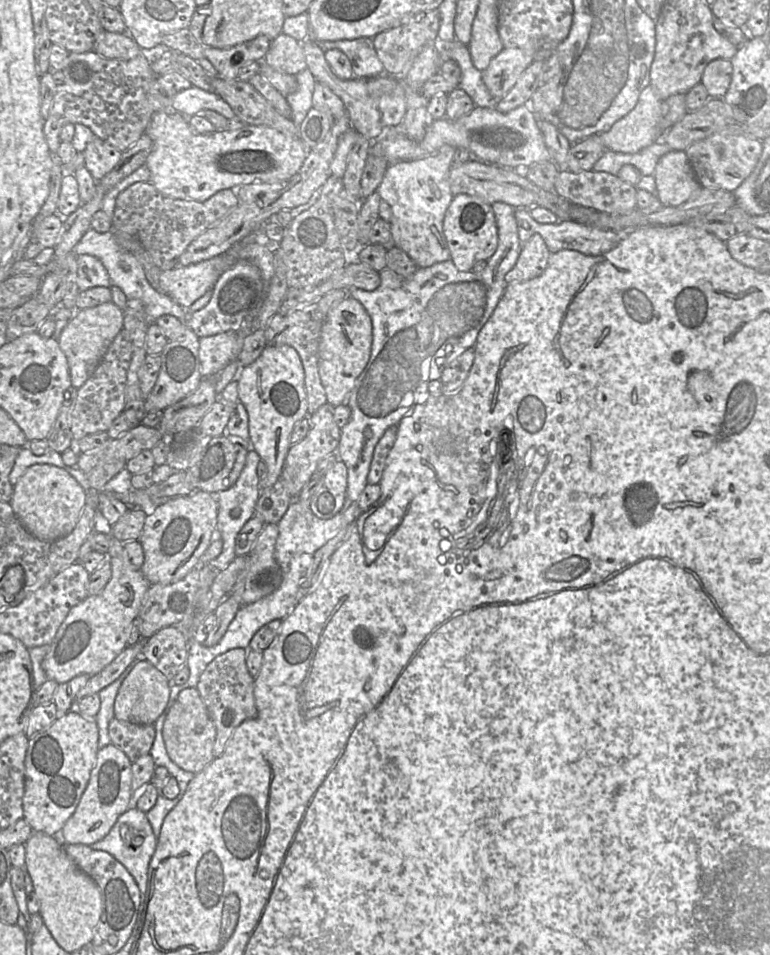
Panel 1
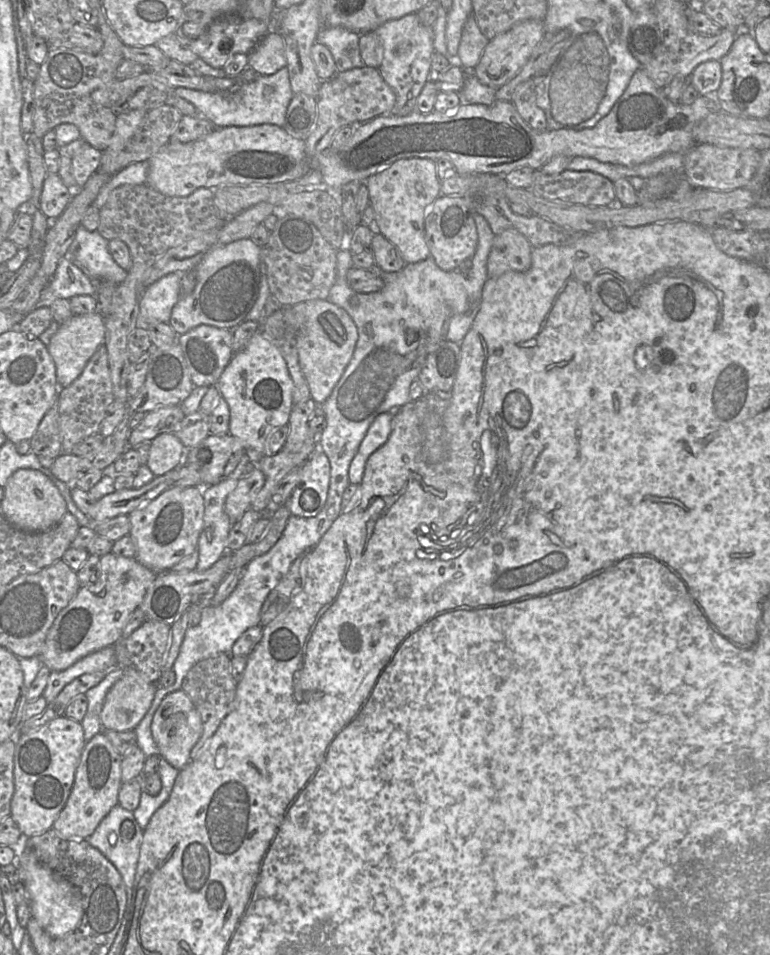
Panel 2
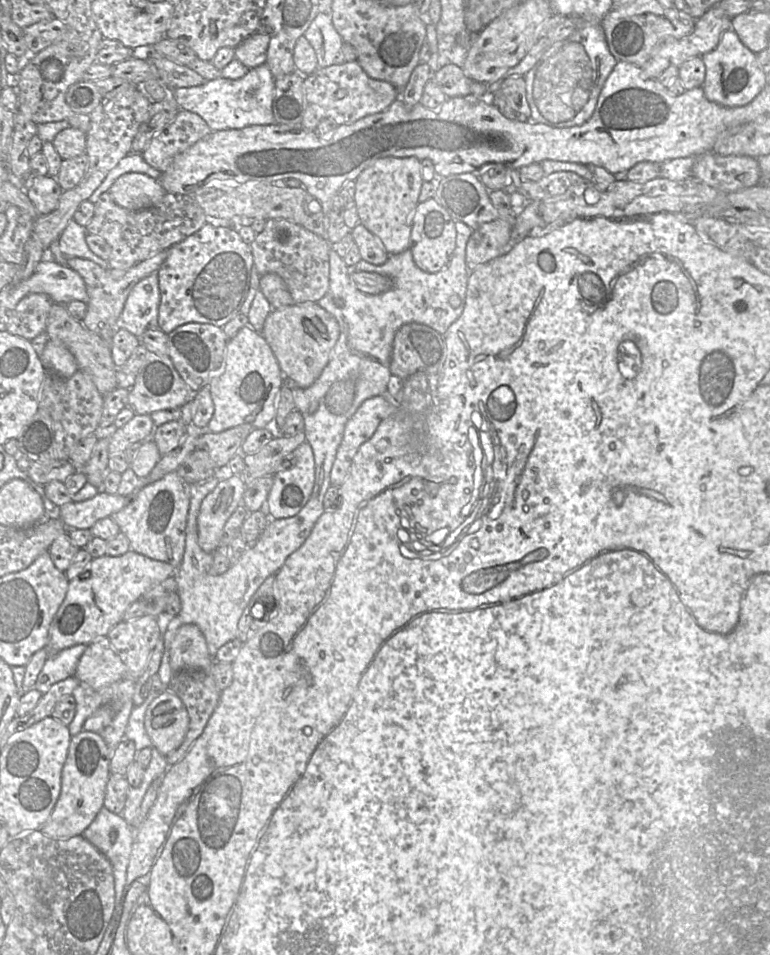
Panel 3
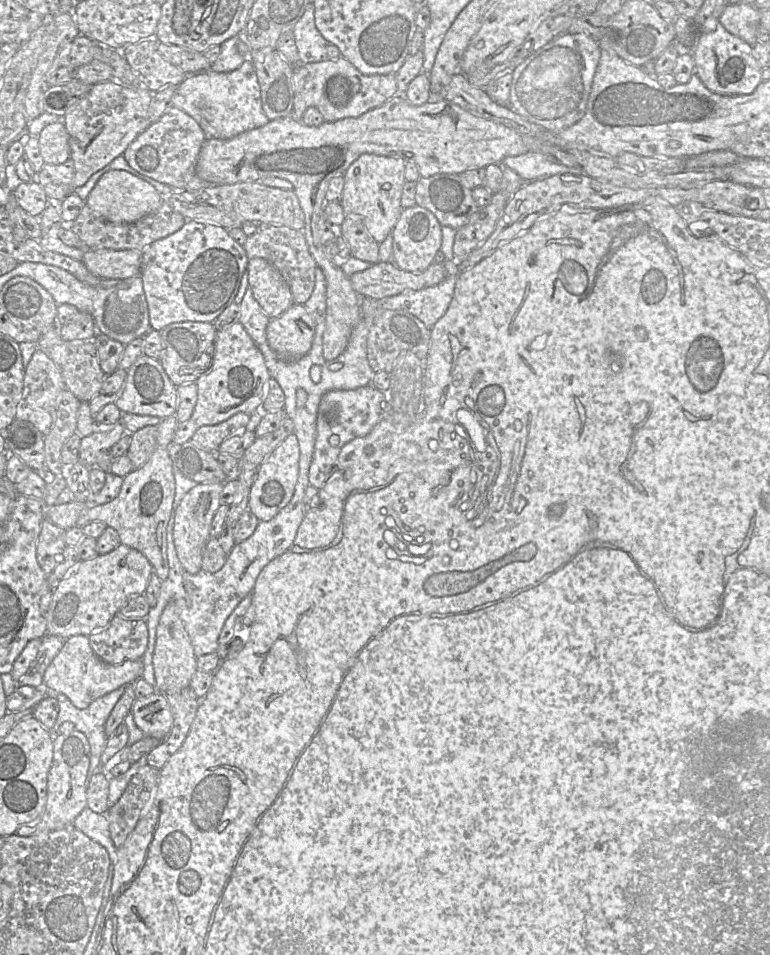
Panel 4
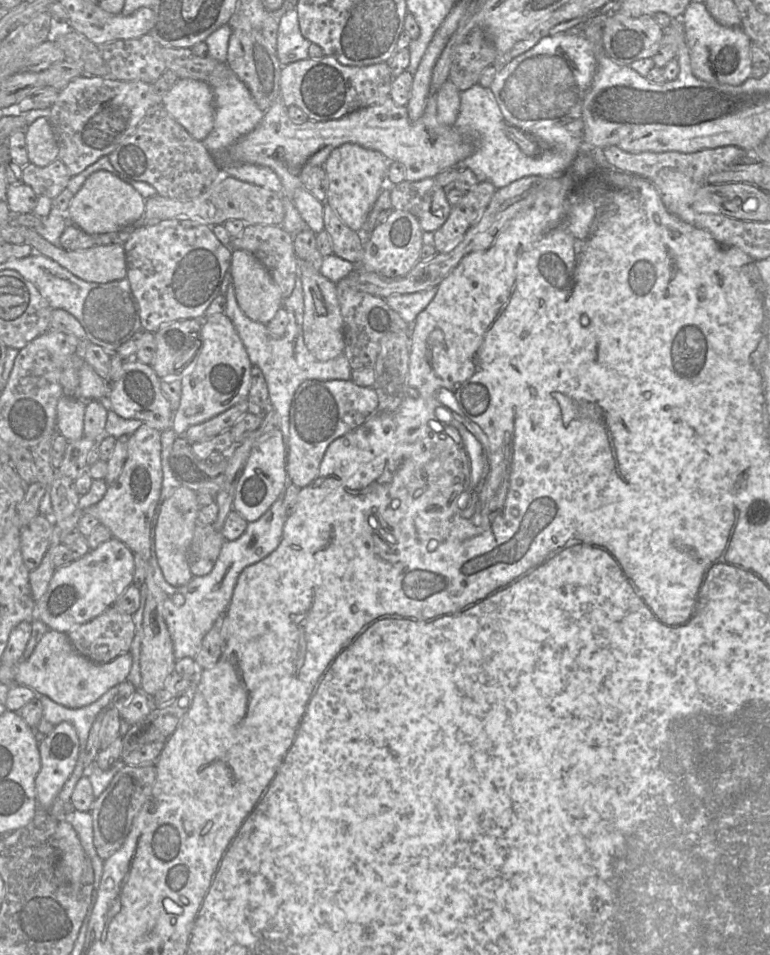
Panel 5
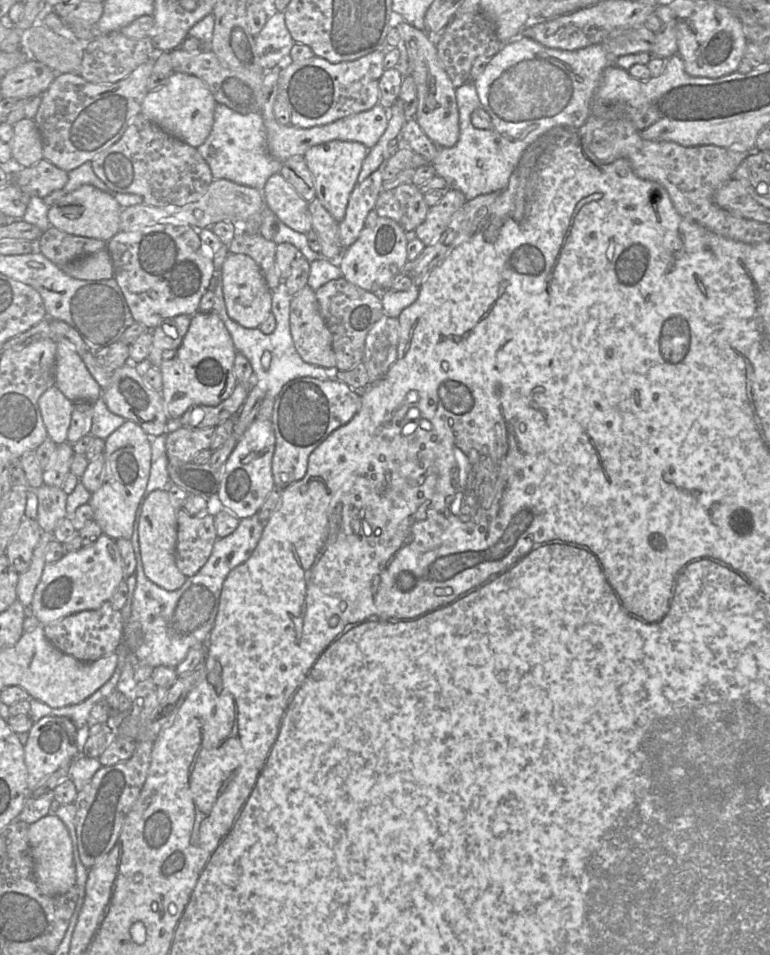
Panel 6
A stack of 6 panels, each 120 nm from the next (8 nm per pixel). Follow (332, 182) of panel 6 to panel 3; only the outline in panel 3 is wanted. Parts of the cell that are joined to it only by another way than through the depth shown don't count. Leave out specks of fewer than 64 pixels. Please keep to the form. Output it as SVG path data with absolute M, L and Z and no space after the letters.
M415 157L378 159L355 180L354 203L360 224L378 238L389 255L409 248L413 217L423 183L421 161Z

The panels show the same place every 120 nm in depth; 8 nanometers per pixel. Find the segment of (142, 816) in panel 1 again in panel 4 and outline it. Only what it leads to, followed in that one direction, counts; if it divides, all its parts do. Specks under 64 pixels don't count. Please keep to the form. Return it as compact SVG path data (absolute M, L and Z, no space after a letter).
M86 807L75 818L73 825L94 842L106 849L110 858L110 869L117 862L117 851L109 832L109 822L105 815Z

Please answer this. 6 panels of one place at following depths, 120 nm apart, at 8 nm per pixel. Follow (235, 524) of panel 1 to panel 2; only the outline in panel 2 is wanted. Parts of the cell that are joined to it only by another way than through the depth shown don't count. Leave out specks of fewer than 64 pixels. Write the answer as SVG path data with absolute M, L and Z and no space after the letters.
M244 454L227 479L202 488L204 524L197 544L198 562L195 570L209 569L227 551L227 538L235 522L232 522L224 510L225 501L238 482L251 472L253 466L249 456Z

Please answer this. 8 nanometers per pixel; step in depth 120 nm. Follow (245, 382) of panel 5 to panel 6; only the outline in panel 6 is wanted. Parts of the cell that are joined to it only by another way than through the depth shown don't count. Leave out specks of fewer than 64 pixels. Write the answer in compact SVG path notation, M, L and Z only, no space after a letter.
M214 311L197 312L191 316L189 329L171 359L158 368L162 375L161 396L167 420L181 417L194 406L216 406L227 399L238 381L233 367L237 350L219 315Z

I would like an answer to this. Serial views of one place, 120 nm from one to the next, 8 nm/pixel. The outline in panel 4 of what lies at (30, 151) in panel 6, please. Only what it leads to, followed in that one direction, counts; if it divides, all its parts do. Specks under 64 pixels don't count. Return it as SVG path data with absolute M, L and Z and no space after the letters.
M63 122L47 125L37 136L46 164L62 164L71 157L69 134Z

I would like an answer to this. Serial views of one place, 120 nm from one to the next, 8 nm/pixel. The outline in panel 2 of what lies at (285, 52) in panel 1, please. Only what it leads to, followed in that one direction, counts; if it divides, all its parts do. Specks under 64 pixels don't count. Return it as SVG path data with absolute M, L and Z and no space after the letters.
M270 30L247 54L248 66L258 75L272 75L286 67L285 43L282 35Z

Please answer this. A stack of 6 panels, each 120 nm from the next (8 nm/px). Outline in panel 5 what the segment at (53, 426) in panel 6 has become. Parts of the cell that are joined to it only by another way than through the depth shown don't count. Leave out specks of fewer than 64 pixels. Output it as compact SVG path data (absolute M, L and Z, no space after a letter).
M63 396L57 404L56 431L69 442L83 438L86 401Z

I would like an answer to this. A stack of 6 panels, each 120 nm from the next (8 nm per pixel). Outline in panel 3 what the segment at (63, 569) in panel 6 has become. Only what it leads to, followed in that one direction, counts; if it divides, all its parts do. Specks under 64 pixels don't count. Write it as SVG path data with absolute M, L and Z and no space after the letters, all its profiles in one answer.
M130 549L120 556L109 556L107 554L93 558L85 570L90 572L90 577L80 579L79 577L69 580L68 590L61 606L56 612L49 629L48 649L49 655L55 654L63 649L77 644L88 645L97 638L107 636L108 632L120 621L122 621L126 609L136 600L156 585L166 579L173 577L178 569L168 563L151 559Z

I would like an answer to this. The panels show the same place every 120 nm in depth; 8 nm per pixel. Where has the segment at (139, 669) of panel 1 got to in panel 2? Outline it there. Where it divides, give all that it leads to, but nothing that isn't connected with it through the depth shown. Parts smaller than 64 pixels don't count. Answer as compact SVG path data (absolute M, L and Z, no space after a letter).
M131 665L107 692L100 713L102 730L136 728L150 709L157 687Z

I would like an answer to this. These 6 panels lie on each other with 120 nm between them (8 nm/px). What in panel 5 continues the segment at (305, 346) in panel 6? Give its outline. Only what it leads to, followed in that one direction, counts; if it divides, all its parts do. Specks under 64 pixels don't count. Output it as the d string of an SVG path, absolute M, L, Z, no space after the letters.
M299 261L299 278L303 289L303 336L311 354L321 362L342 355L345 348L344 322L337 297L336 283L331 282L319 270L305 261Z

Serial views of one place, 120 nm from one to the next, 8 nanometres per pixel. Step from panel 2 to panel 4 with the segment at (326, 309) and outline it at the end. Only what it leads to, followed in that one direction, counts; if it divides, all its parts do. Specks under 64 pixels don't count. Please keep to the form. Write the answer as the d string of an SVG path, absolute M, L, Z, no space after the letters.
M293 303L276 318L269 319L266 338L270 348L284 361L295 361L311 348L315 322L304 305Z

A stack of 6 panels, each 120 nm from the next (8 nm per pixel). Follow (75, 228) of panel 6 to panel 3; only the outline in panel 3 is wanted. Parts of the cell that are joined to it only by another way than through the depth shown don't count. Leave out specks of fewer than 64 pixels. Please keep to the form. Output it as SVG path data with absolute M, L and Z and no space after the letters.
M126 173L116 179L108 193L117 205L136 211L157 205L167 192L154 178Z

